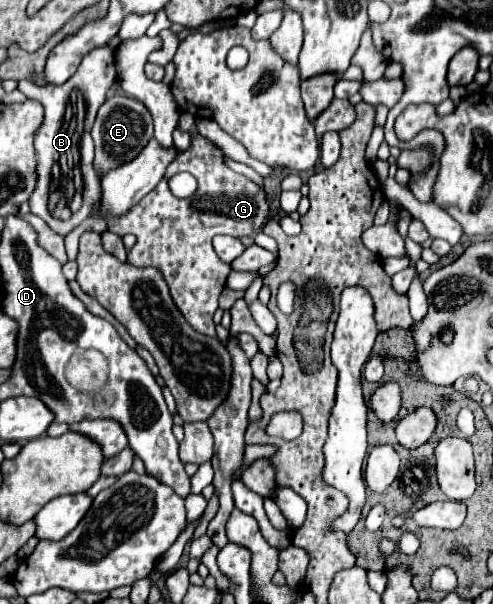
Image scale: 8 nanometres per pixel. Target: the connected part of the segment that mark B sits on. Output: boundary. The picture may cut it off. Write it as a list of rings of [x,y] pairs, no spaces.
[[[104,44],[86,54],[76,74],[62,86],[36,86],[28,80],[18,84],[18,90],[24,92],[26,98],[34,98],[44,106],[44,124],[36,132],[34,140],[38,152],[38,184],[30,196],[30,212],[40,216],[56,234],[70,234],[100,202],[102,190],[100,178],[92,168],[94,144],[90,130],[98,108],[116,80],[118,70],[114,68],[114,46]]]

